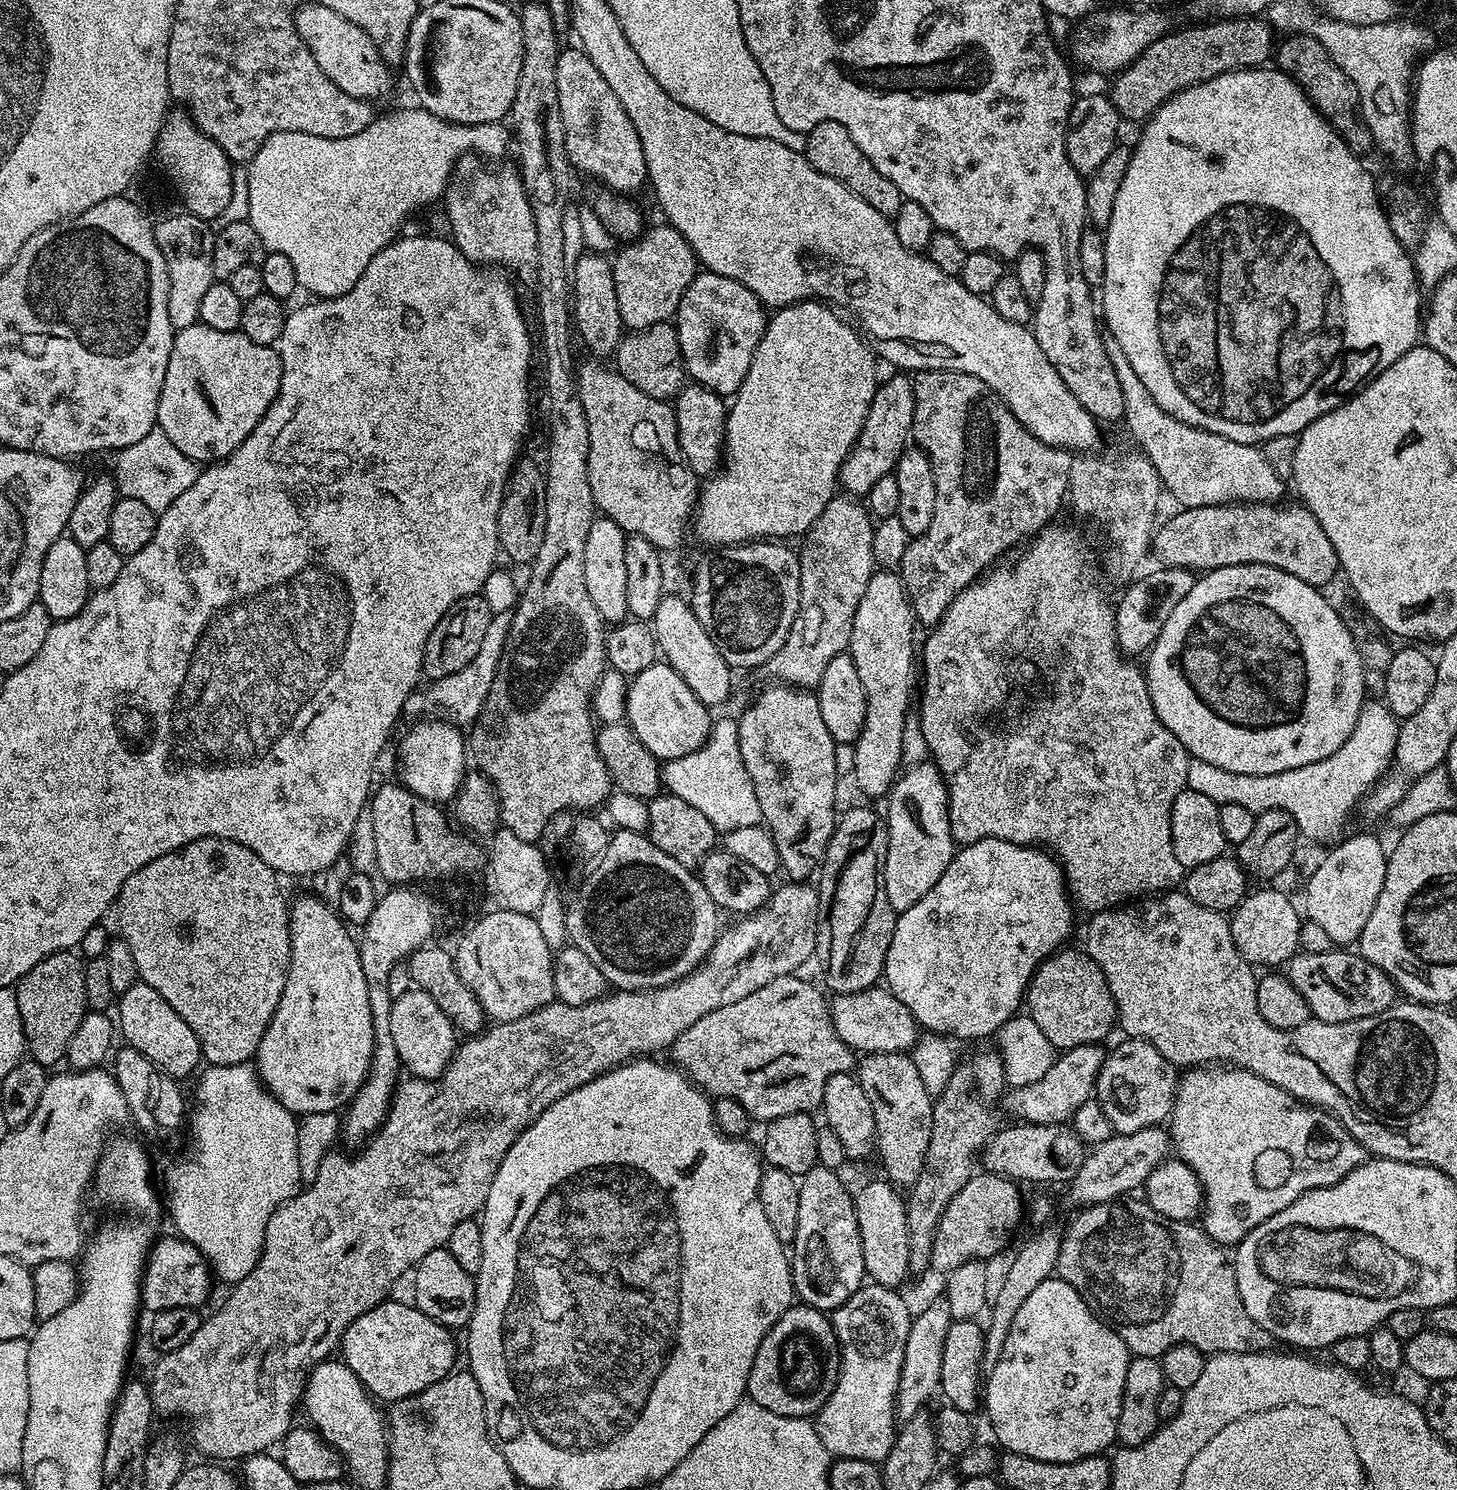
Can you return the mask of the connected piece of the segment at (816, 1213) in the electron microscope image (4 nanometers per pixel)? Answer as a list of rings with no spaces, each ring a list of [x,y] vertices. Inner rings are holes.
[[[816,1165],[801,1177],[798,1227],[790,1248],[796,1296],[809,1308],[817,1308],[825,1314],[845,1304],[866,1280],[855,1199],[839,1176],[835,1169]]]

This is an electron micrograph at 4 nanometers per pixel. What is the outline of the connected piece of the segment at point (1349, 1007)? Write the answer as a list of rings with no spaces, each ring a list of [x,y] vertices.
[[[1333,950],[1326,954],[1297,951],[1286,965],[1286,975],[1294,990],[1306,998],[1309,1013],[1322,1022],[1370,1018],[1382,1014],[1382,1010],[1391,1008],[1398,1000],[1395,982],[1356,950]]]

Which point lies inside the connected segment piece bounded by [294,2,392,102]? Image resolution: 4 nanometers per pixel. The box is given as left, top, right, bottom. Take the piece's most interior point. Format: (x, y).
(344, 52)

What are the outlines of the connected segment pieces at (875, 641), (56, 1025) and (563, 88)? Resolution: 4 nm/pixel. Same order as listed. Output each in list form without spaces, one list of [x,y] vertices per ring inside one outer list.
[[[877,570],[872,573],[870,582],[866,586],[866,594],[858,602],[858,610],[852,619],[852,629],[850,630],[850,642],[848,643],[847,655],[851,656],[855,668],[858,670],[858,679],[862,681],[862,690],[866,690],[866,722],[862,726],[862,734],[856,739],[852,752],[852,772],[856,775],[856,784],[868,796],[887,797],[891,792],[893,784],[896,783],[901,775],[900,759],[904,756],[904,727],[908,724],[908,707],[914,704],[914,688],[912,692],[912,675],[918,672],[918,644],[912,641],[912,624],[914,625],[914,617],[912,615],[912,607],[908,601],[908,596],[904,593],[904,584],[900,581],[899,575],[895,571],[883,572]]]
[[[75,951],[55,952],[42,958],[14,986],[26,1052],[39,1064],[51,1066],[67,1057],[70,1038],[74,1038],[74,1030],[78,1030],[88,1008],[84,965],[85,961]]]
[[[565,47],[558,58],[558,106],[562,114],[568,160],[577,173],[585,172],[586,175],[593,176],[600,183],[597,185],[617,194],[636,194],[632,192],[648,184],[646,158],[642,154],[638,130],[634,130],[634,122],[630,122],[626,110],[622,110],[618,94],[614,94],[614,90],[610,90],[610,85],[606,83],[606,78],[602,78],[602,74],[594,70],[594,62],[590,62],[590,58],[586,58],[579,47],[571,47]]]

